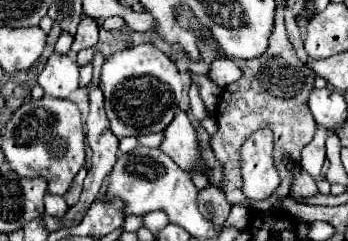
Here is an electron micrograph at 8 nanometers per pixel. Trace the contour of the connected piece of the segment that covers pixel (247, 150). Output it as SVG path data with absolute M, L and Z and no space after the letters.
M260 129L242 145L240 161L242 161L242 177L244 177L244 193L250 199L270 197L278 185L280 177L274 167L274 145L272 131Z

